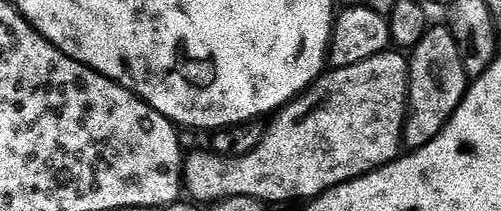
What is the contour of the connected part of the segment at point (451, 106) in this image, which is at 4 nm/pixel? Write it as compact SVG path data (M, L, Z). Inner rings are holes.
M431 26L428 27L425 38L421 38L421 42L417 42L417 46L410 49L409 75L407 77L407 112L403 122L403 139L401 141L404 149L414 150L433 142L433 138L437 138L437 134L445 127L451 115L457 110L457 106L463 101L463 95L467 93L469 78L465 74L465 70L459 72L461 54L457 50L457 42L451 44L453 40L450 28Z

